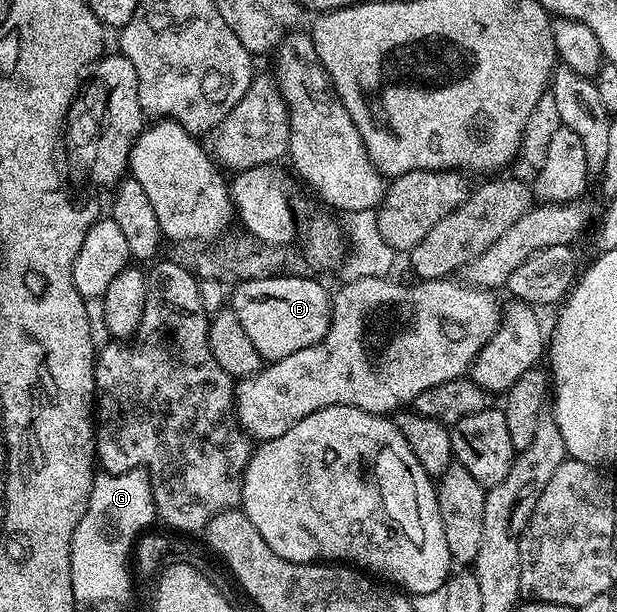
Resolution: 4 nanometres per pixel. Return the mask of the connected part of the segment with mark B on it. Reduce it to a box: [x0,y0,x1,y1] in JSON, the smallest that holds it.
[231,276,333,363]

